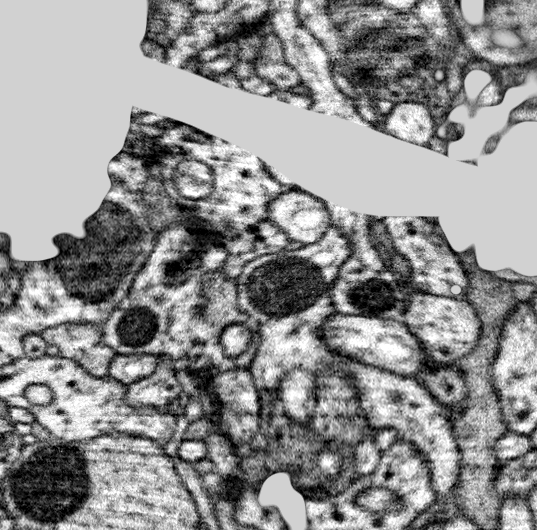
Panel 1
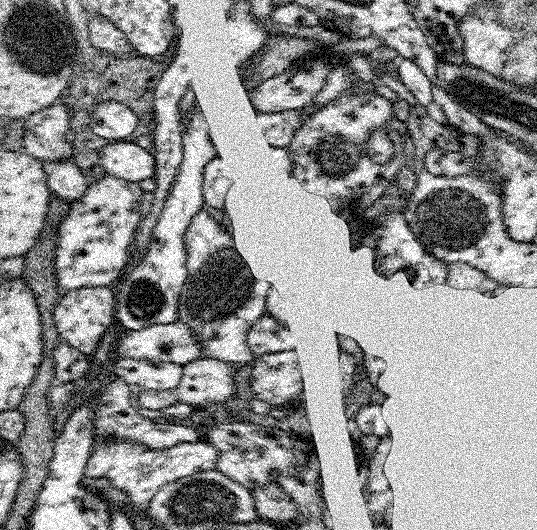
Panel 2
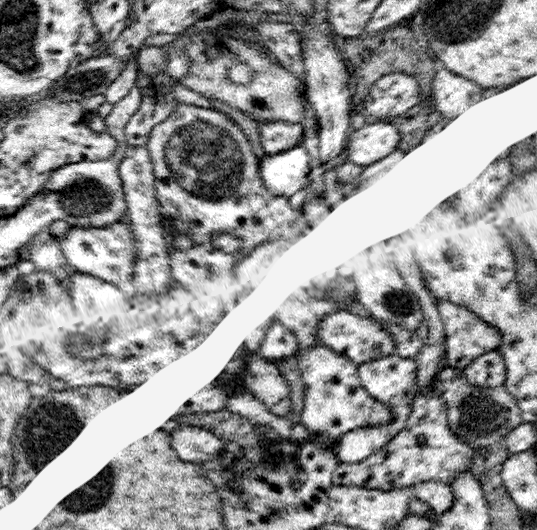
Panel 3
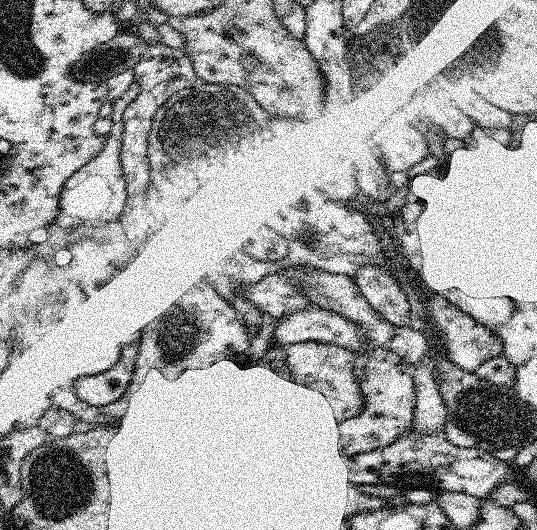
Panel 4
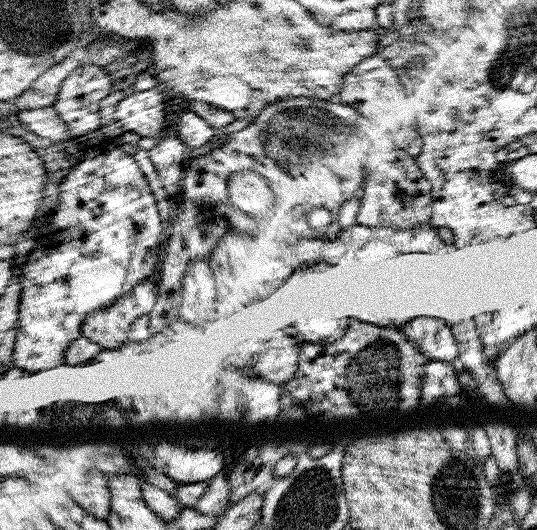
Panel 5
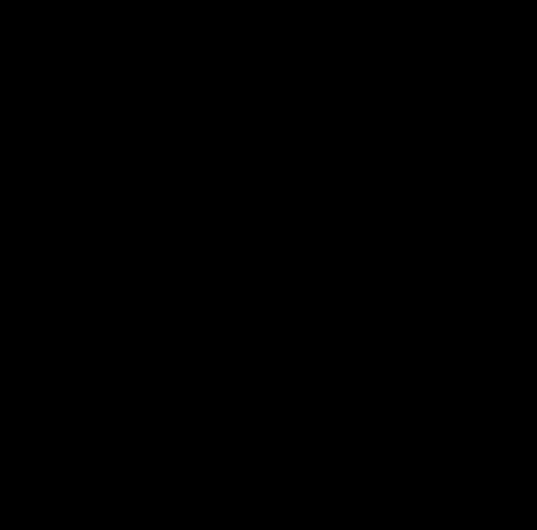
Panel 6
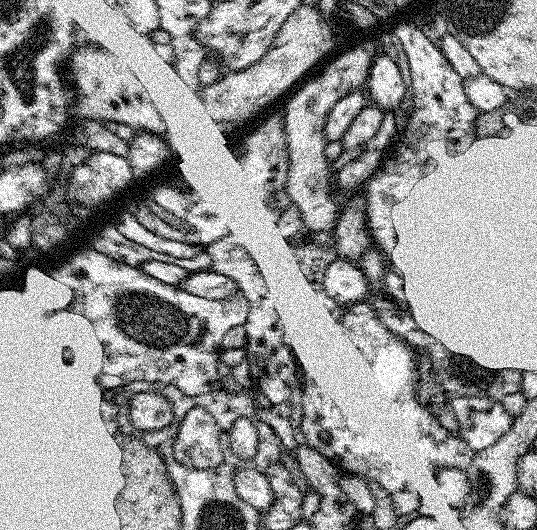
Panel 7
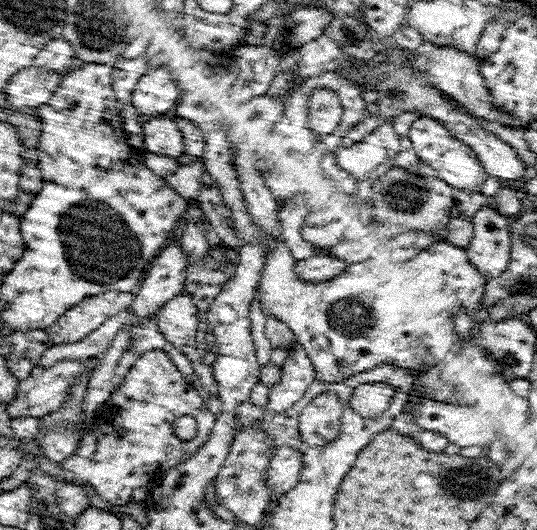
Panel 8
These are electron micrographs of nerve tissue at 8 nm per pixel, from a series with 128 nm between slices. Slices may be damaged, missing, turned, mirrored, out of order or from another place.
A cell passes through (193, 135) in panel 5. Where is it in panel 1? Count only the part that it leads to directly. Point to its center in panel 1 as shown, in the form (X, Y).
(303, 216)

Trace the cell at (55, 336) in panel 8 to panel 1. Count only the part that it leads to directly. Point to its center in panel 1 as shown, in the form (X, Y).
(447, 324)

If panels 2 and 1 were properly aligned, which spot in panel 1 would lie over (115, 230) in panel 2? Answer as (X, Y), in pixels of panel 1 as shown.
(409, 250)

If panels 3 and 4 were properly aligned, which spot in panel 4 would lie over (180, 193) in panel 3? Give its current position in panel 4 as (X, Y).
(173, 163)

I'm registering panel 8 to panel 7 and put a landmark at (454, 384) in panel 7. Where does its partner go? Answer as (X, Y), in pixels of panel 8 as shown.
(85, 408)

